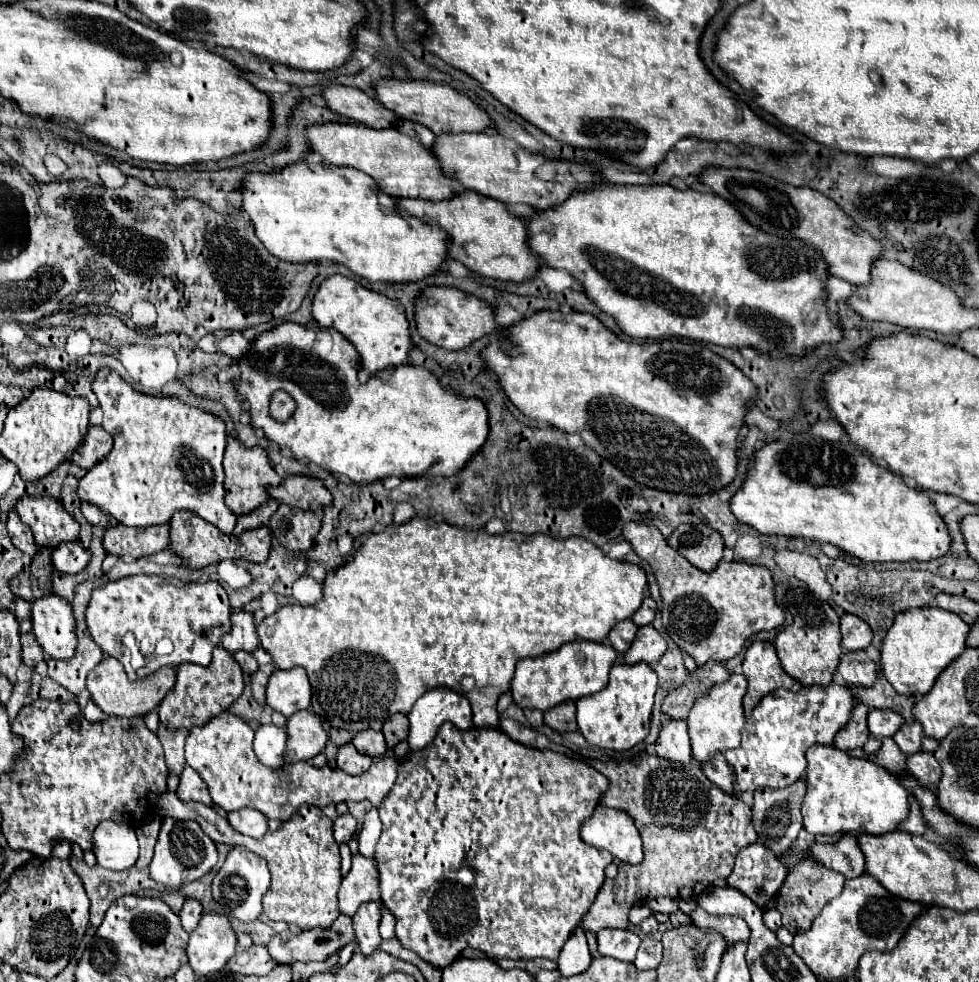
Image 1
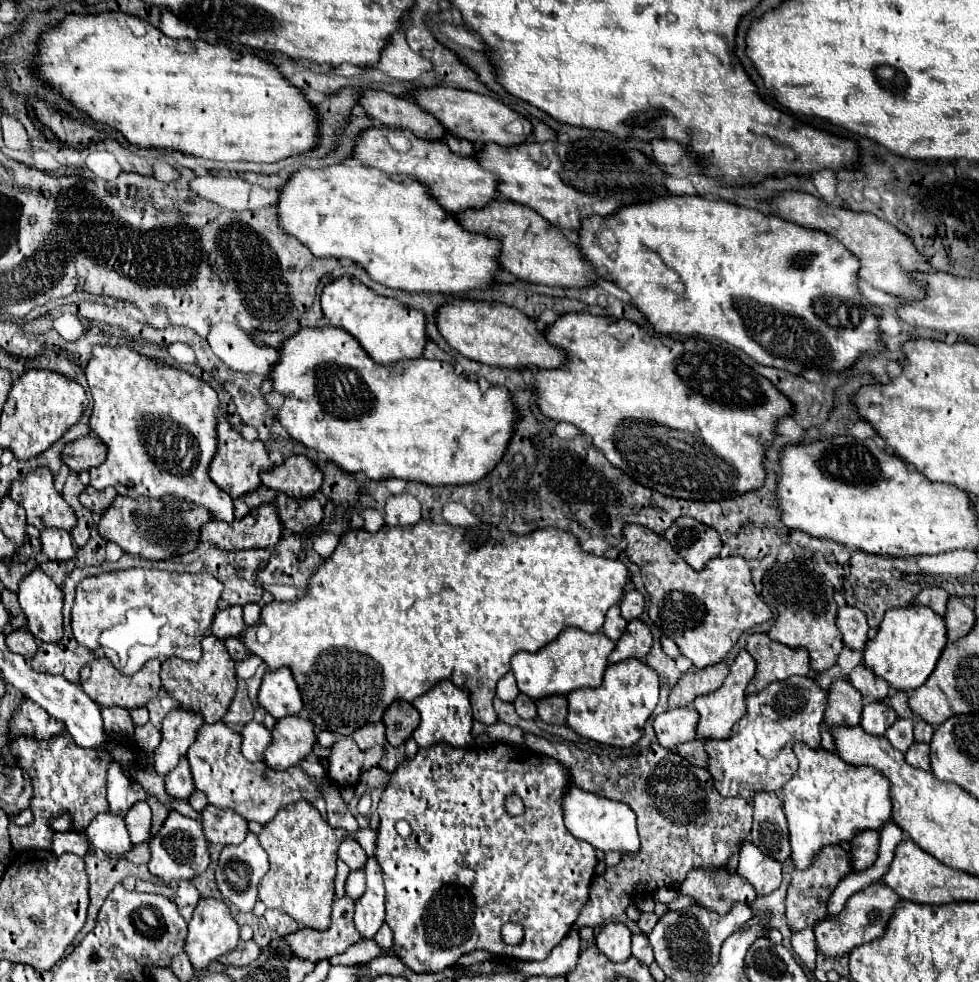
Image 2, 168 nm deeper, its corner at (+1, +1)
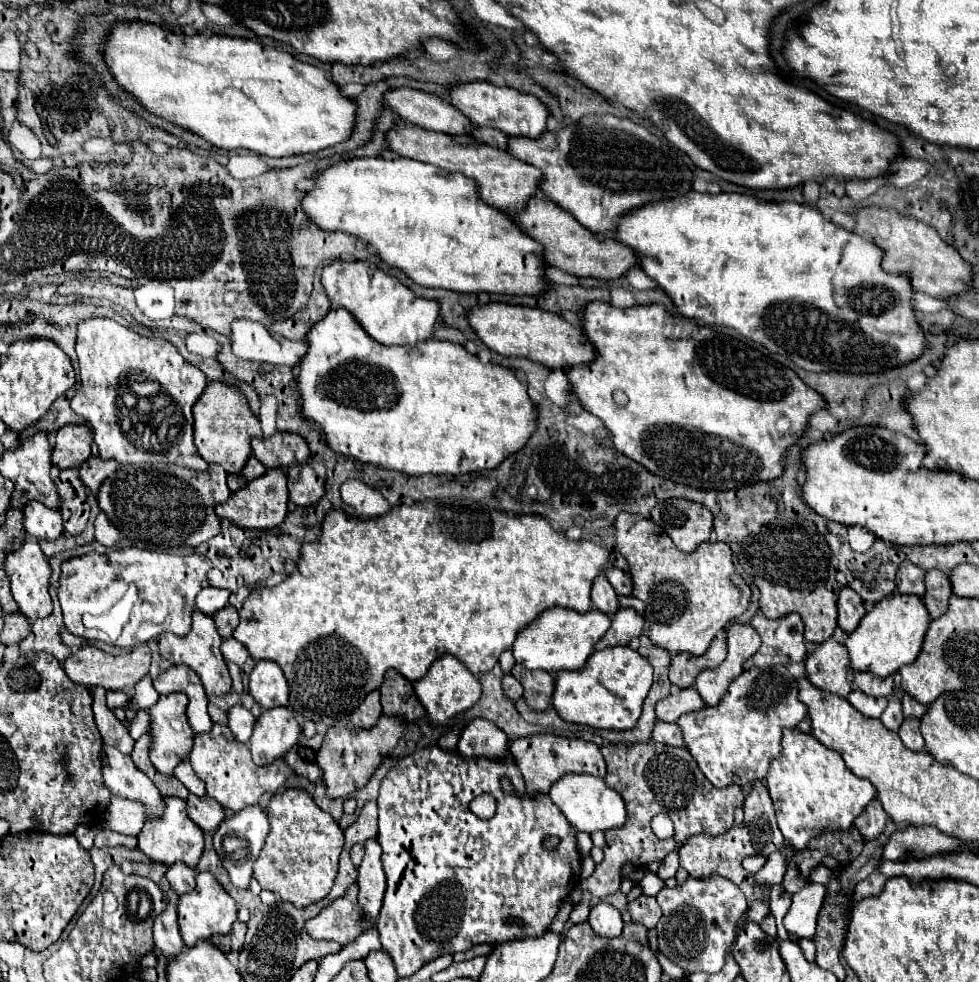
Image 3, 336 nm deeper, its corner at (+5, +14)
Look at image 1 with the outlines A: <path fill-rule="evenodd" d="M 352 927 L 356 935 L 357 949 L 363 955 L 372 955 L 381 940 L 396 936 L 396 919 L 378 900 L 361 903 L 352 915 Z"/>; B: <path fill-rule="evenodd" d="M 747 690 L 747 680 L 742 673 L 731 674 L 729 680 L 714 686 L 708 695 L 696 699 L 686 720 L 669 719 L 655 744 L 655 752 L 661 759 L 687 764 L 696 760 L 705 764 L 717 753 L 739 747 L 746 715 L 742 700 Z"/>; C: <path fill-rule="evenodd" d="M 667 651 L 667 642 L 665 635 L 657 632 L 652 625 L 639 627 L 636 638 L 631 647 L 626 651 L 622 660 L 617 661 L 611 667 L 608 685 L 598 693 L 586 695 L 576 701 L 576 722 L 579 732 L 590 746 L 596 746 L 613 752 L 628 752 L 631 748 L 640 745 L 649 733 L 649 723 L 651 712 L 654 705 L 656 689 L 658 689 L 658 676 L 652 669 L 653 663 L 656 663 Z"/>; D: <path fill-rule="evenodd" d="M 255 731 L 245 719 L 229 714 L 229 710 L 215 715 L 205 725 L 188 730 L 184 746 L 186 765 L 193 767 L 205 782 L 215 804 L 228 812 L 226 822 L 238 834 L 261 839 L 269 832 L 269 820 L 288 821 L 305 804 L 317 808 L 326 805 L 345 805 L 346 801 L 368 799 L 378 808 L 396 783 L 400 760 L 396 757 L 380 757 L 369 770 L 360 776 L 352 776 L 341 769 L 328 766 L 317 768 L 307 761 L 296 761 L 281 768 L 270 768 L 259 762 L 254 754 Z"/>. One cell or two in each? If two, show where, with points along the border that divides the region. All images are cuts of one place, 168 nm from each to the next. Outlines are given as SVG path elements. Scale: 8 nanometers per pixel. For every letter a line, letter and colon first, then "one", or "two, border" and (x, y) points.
A: two, border (381, 903), (379, 905), (381, 913), (378, 924), (379, 934), (382, 939)
B: two, border (686, 720), (690, 751), (694, 759)
C: two, border (622, 660), (627, 663), (643, 661), (651, 666)
D: two, border (228, 812), (243, 807), (251, 807), (258, 809), (269, 819)

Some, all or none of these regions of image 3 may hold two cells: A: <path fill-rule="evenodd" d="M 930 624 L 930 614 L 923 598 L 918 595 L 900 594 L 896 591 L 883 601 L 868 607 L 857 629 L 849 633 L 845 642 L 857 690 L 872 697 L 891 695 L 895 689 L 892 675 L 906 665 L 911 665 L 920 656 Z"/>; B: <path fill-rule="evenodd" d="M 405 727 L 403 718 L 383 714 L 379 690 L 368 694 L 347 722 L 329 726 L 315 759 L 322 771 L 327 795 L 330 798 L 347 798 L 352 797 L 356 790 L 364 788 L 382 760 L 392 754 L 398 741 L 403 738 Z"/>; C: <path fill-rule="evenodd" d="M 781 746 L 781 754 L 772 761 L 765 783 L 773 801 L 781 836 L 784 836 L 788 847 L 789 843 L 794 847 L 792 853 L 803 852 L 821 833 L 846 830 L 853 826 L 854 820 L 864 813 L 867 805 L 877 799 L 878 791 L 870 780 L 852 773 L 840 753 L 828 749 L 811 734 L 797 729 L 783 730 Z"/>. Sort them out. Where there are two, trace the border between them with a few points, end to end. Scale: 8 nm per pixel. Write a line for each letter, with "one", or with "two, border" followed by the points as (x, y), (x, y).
A: two, border (854, 671), (864, 670), (880, 677), (891, 676)
B: two, border (382, 713), (375, 724), (369, 728), (359, 728), (348, 721)
C: one

